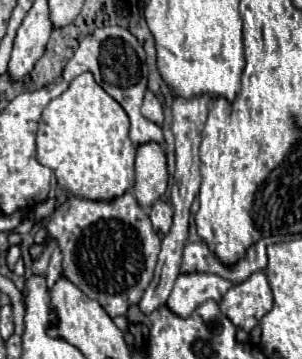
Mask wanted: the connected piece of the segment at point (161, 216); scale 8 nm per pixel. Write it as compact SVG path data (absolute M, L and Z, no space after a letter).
M159 199L151 205L149 209L149 217L151 217L151 223L153 223L153 229L159 233L159 235L165 235L169 229L171 229L171 219L173 219L173 207Z

